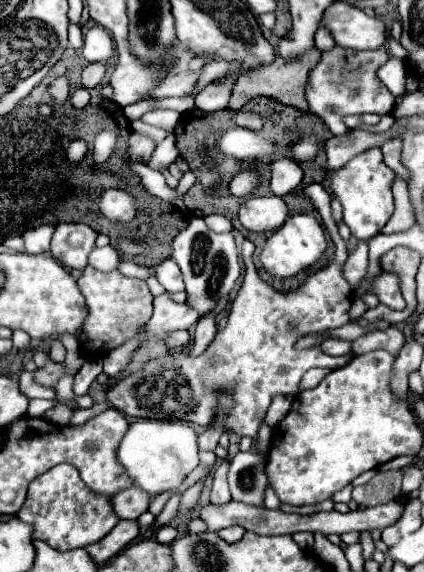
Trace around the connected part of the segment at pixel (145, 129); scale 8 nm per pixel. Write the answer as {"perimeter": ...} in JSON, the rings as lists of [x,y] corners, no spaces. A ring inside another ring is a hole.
{"perimeter":[[[135,120],[131,122],[131,127],[135,131],[138,130],[142,134],[145,134],[146,136],[149,136],[152,138],[157,144],[161,142],[166,136],[167,133],[164,130],[161,130],[160,128],[148,125],[140,120]]]}

